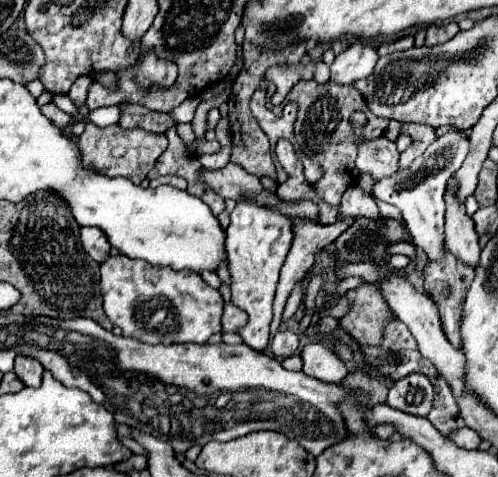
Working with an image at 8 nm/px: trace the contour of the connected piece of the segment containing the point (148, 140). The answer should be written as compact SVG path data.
M87 122L85 132L79 136L79 146L83 152L83 166L89 166L93 172L97 174L105 174L105 176L125 176L135 184L141 184L149 170L155 166L157 158L161 156L161 152L167 146L167 138L165 134L153 134L153 132L145 132L141 128L121 128L119 124L111 124L105 128L93 126L91 122Z

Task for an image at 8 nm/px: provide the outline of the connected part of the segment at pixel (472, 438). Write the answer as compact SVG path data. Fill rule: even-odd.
M461 428L457 434L451 434L449 438L451 438L457 446L461 446L461 448L465 448L465 450L479 448L479 444L481 444L481 436L479 436L475 430L471 430L471 428Z

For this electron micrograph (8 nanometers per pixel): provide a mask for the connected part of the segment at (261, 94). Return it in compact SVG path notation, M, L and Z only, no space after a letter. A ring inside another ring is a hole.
M257 90L253 94L253 98L251 98L251 112L253 112L255 120L259 122L261 130L269 136L271 148L276 148L277 142L281 138L285 138L285 140L290 141L295 149L297 149L297 141L293 132L297 104L285 104L281 116L277 116L277 114L273 114L273 110L267 104L265 90Z

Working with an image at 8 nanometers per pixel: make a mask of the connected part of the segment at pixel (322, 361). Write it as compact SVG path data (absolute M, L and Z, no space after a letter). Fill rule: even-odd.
M319 342L307 344L301 350L301 358L303 372L321 382L341 382L341 378L347 374L347 368L341 362L341 358Z

